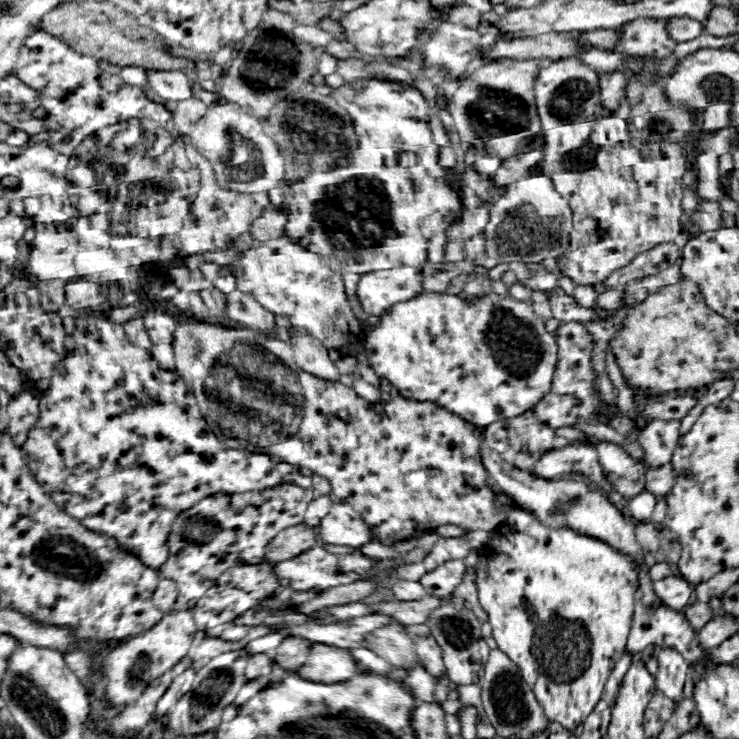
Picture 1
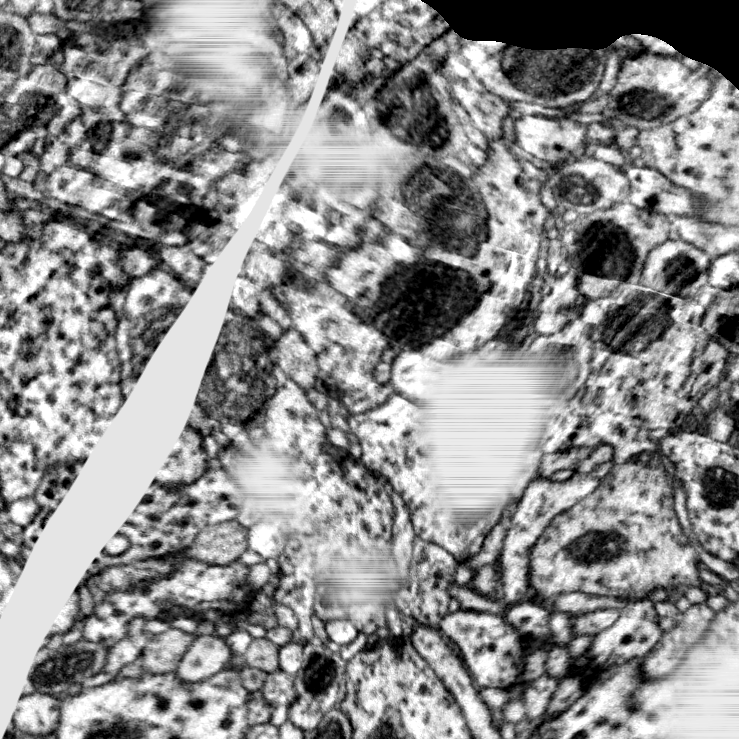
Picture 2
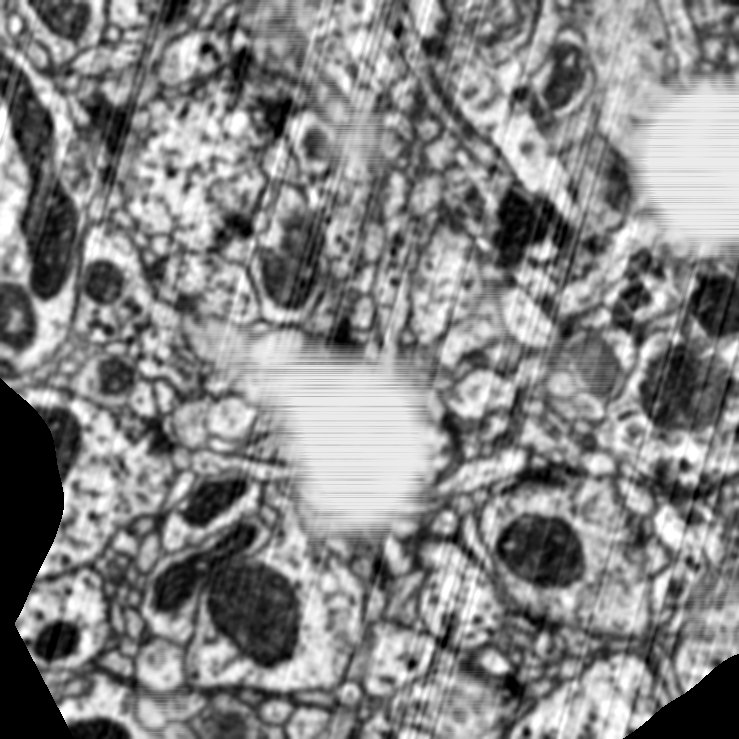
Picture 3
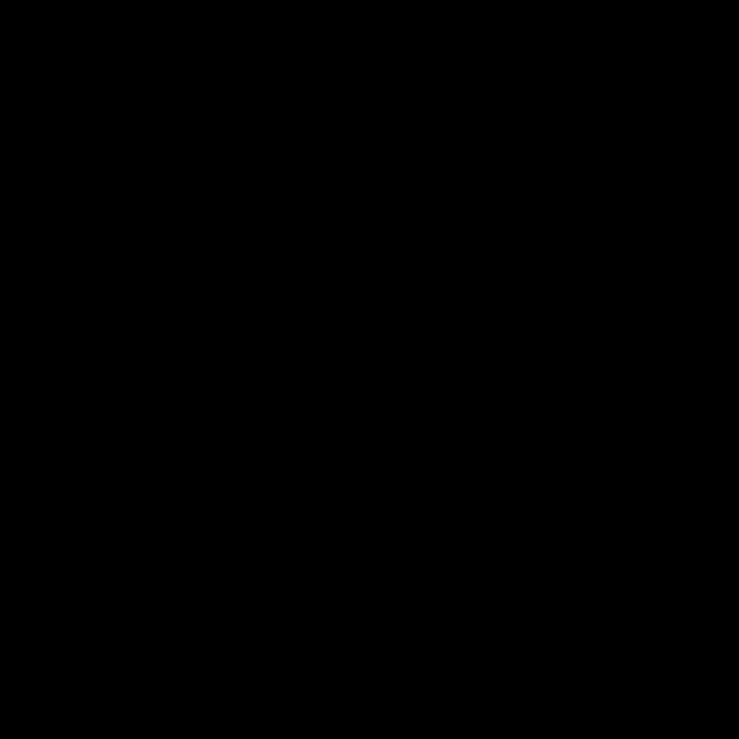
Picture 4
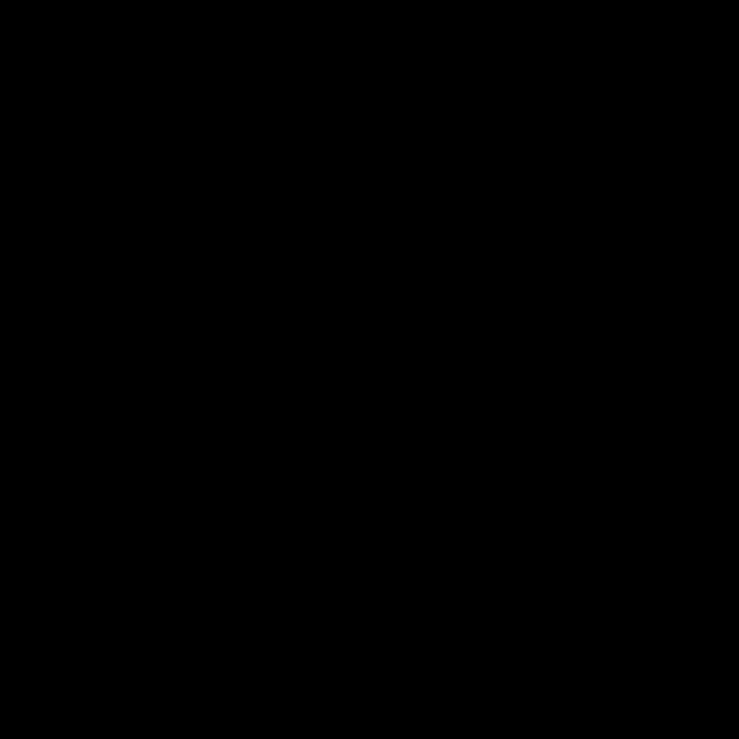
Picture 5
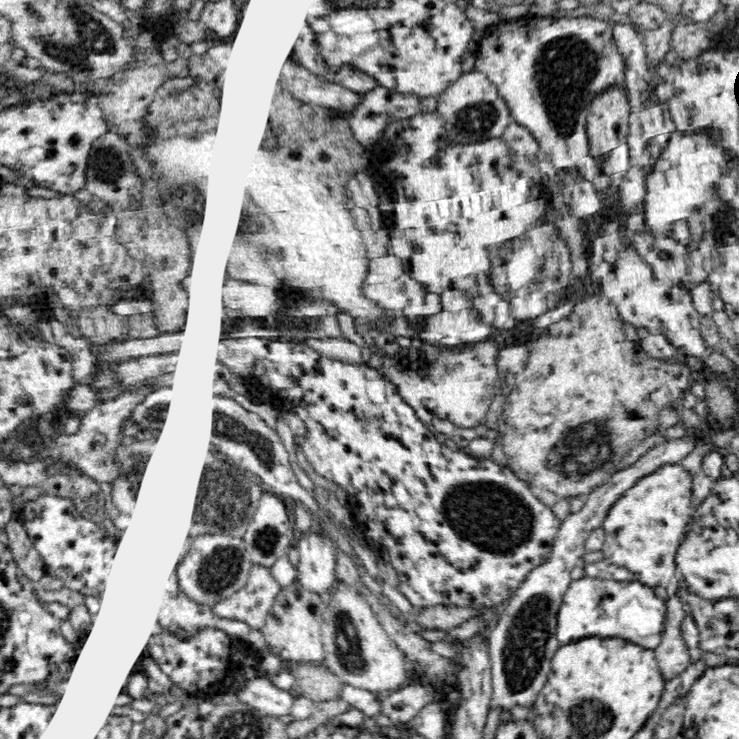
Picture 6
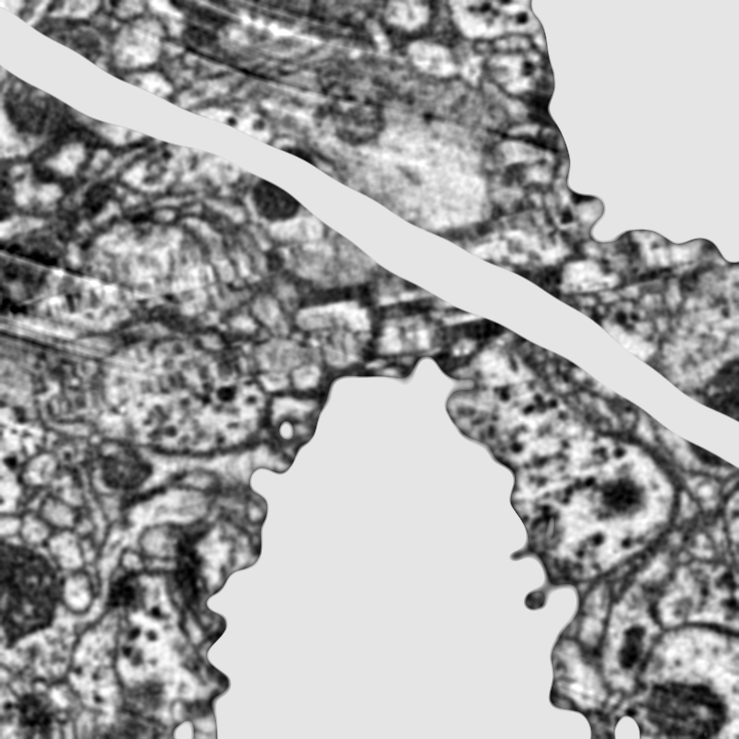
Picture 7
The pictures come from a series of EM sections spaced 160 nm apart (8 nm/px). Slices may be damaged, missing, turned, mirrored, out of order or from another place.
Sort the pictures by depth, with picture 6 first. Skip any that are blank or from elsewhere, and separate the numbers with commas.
6, 7, 3, 2, 1

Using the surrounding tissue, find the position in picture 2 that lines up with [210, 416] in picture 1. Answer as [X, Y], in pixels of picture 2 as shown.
[124, 348]

